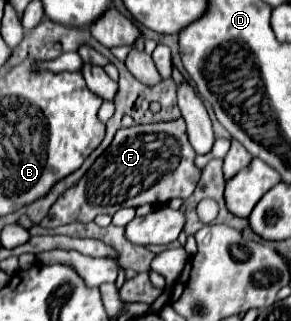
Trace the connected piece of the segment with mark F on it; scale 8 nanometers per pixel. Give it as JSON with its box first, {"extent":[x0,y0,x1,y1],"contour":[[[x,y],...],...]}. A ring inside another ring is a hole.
{"extent":[40,117,202,229],"contour":[[[182,117],[176,121],[118,129],[110,147],[94,161],[94,165],[74,187],[66,189],[56,199],[40,225],[54,229],[76,221],[90,223],[96,215],[114,215],[122,207],[140,207],[144,203],[160,205],[174,197],[188,199],[194,193],[202,173],[202,169],[194,165],[194,159],[196,151],[188,141],[186,123]]]}

